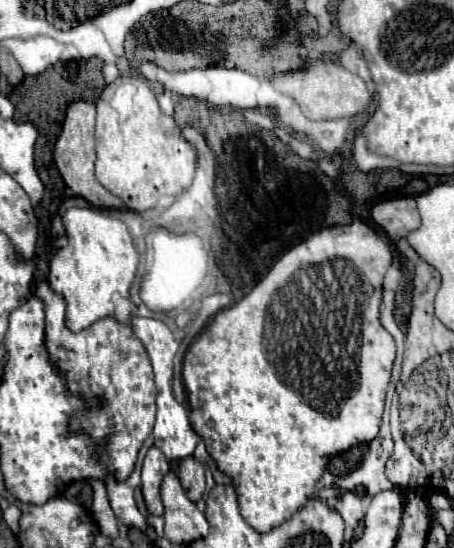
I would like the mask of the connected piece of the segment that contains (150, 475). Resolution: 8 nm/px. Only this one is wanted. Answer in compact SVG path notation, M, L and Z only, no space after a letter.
M150 447L142 465L142 493L144 493L146 507L152 515L164 513L160 501L160 483L168 471L170 471L170 463L164 457L164 453L160 453L160 449L156 447Z

